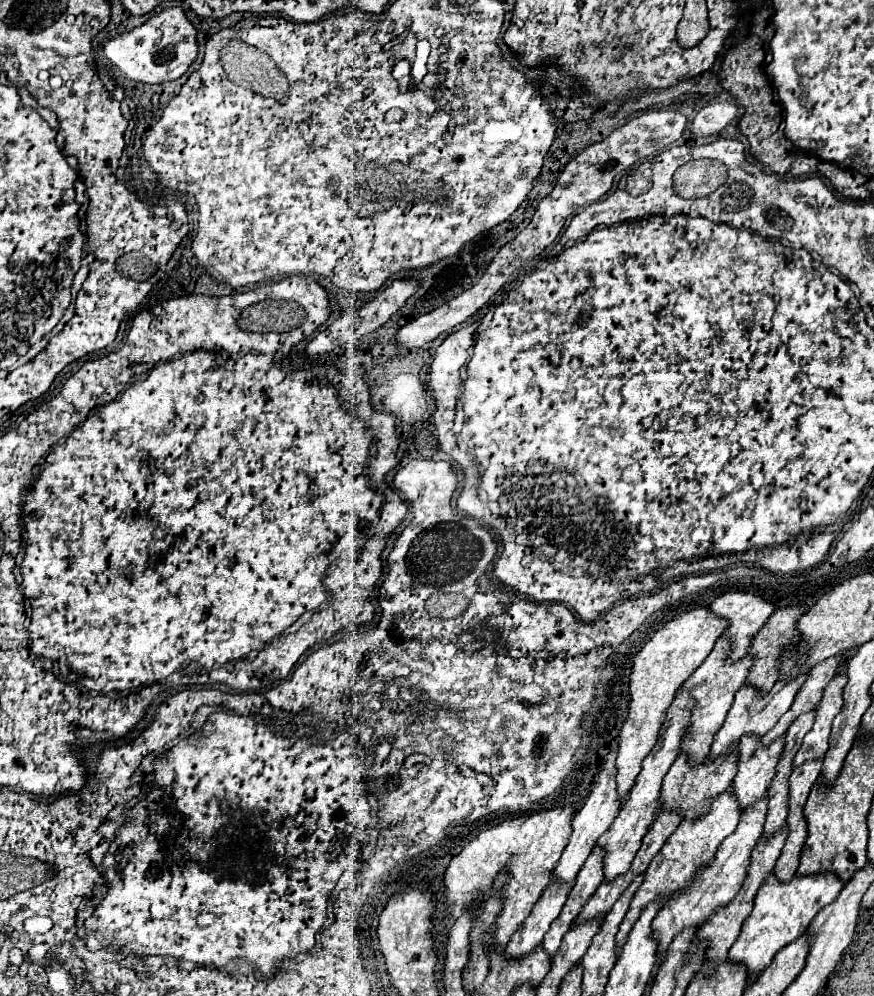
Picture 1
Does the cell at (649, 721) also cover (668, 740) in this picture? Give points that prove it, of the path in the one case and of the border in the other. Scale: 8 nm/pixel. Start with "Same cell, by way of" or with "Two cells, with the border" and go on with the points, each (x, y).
Two cells, with the border (635, 784), (645, 757), (651, 753), (657, 742), (659, 731), (663, 726), (663, 721), (665, 721), (667, 709), (673, 703), (677, 691), (681, 688)

